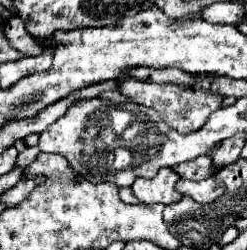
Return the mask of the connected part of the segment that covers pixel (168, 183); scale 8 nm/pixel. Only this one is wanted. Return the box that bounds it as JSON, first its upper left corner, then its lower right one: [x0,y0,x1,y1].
[132,167,182,205]

